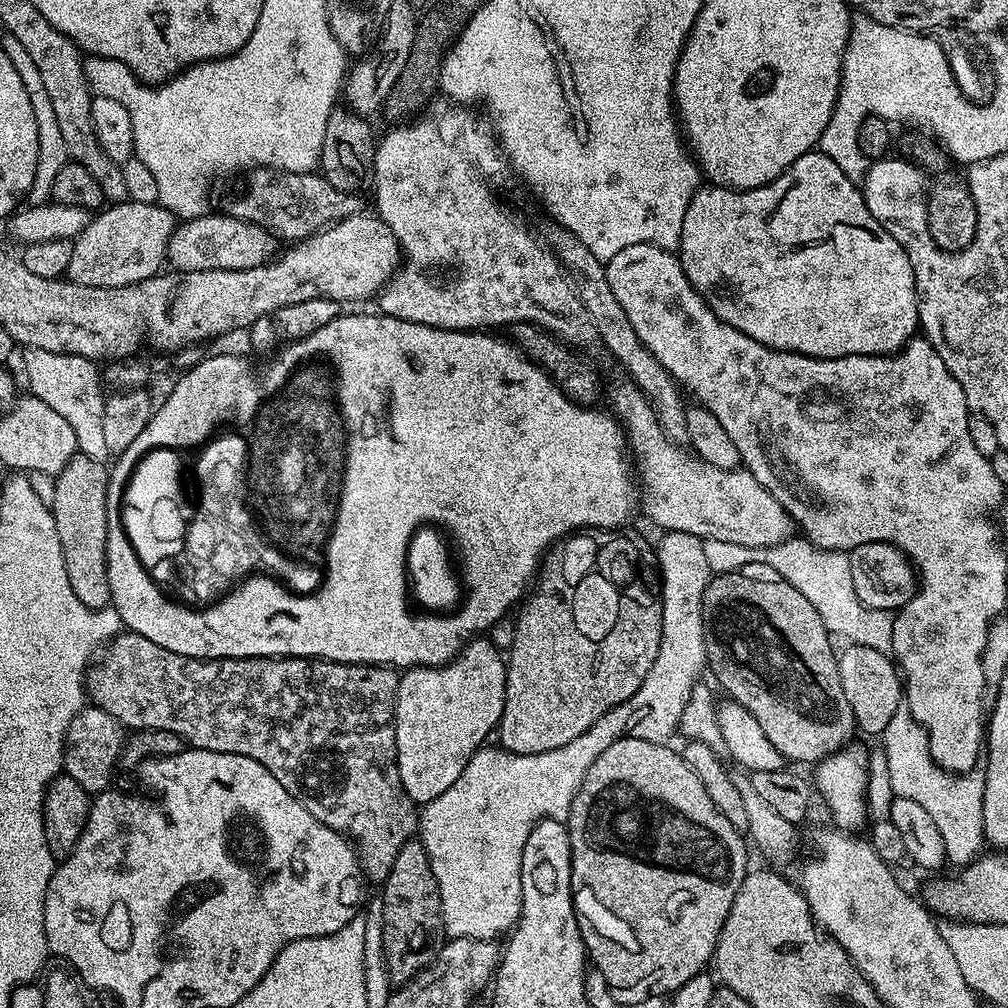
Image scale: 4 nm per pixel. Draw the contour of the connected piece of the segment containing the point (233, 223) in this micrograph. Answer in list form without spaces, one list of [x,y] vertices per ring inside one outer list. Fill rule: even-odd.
[[[209,214],[177,223],[168,243],[166,260],[173,269],[181,272],[193,272],[194,270],[244,270],[259,264],[267,264],[269,260],[273,259],[278,252],[276,242],[278,242],[277,237],[262,226],[240,220],[237,216]]]

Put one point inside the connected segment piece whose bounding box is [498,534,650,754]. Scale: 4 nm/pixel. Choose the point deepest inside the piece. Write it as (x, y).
(549, 701)

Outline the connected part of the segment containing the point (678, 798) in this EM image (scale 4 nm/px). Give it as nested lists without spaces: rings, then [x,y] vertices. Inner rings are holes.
[[[629,736],[614,742],[614,746],[609,746],[603,754],[598,754],[598,758],[594,758],[594,766],[590,766],[590,770],[570,806],[566,821],[570,850],[572,851],[572,903],[576,909],[577,917],[587,927],[589,924],[604,939],[589,939],[586,951],[595,971],[596,968],[600,971],[600,974],[598,973],[599,979],[604,979],[601,981],[607,987],[622,989],[621,993],[615,993],[615,997],[625,1001],[636,1001],[641,1000],[641,997],[650,998],[651,996],[664,998],[669,994],[675,994],[683,984],[690,982],[690,978],[705,971],[713,963],[718,938],[722,934],[722,926],[726,922],[730,906],[734,904],[734,898],[738,894],[745,876],[750,871],[750,865],[748,865],[749,845],[746,843],[741,829],[735,828],[730,822],[730,818],[726,818],[718,810],[718,806],[714,806],[714,802],[710,802],[710,794],[706,794],[706,786],[702,786],[698,774],[694,774],[694,770],[690,770],[683,755],[677,749],[675,752],[674,749],[668,747],[672,746],[667,743],[646,742],[642,738],[630,738]]]

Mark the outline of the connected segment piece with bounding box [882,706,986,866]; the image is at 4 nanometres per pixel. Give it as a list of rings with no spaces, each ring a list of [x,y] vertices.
[[[902,706],[890,718],[890,726],[882,733],[882,743],[889,763],[889,778],[893,793],[910,798],[934,818],[938,834],[942,834],[944,854],[949,865],[967,866],[981,855],[985,847],[982,802],[984,801],[983,771],[973,770],[963,774],[945,772],[932,761],[928,749],[928,733],[907,707]]]

